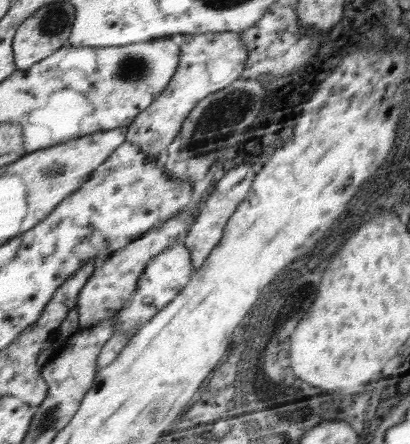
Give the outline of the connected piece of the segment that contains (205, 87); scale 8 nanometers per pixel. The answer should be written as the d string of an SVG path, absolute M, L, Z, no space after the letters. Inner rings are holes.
M240 32L183 34L177 72L155 103L136 117L128 127L127 141L137 145L151 159L164 158L165 149L176 139L198 101L220 92L239 79L248 62L248 49Z

